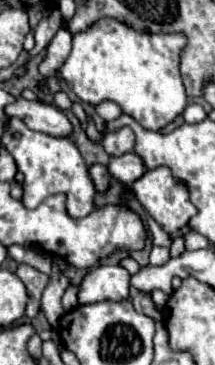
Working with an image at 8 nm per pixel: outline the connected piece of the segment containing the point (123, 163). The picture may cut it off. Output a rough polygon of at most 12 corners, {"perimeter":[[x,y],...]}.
{"perimeter":[[136,153],[110,157],[108,173],[120,183],[134,183],[146,173]]}

